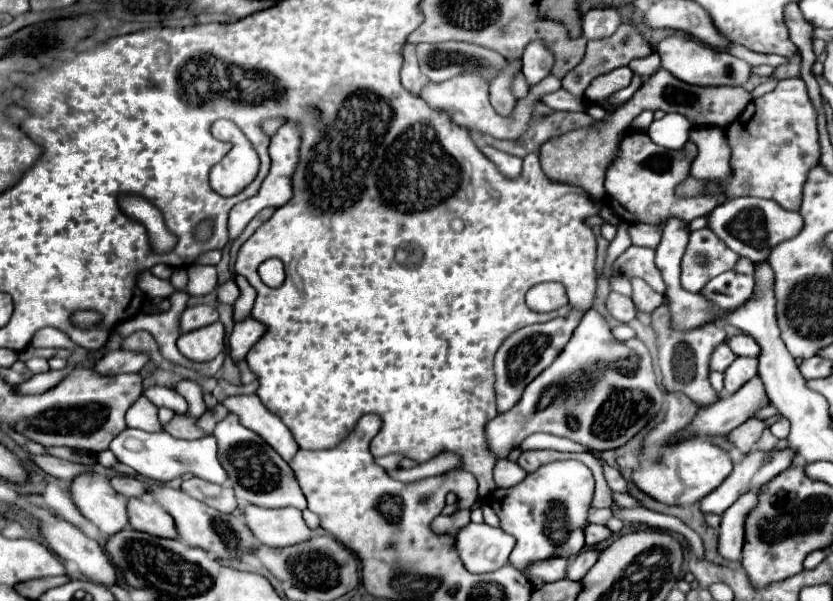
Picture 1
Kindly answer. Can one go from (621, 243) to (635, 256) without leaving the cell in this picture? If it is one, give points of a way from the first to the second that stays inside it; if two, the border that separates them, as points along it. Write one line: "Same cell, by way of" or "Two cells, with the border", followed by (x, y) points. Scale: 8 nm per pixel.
Two cells, with the border (611, 278), (611, 268), (614, 261), (626, 249), (633, 246)

